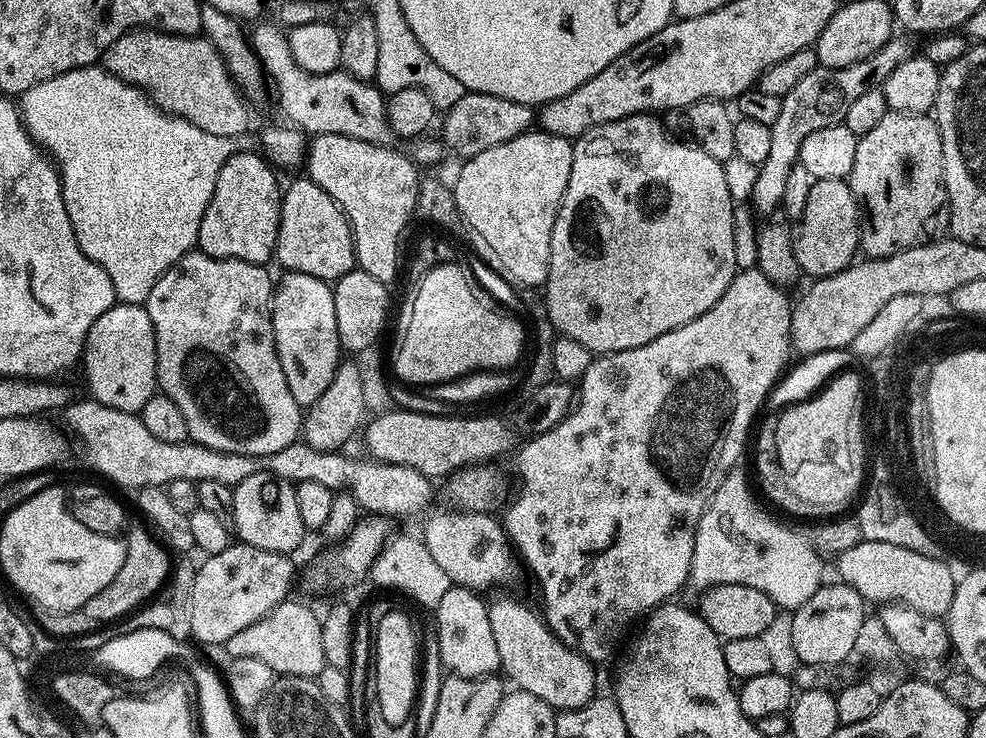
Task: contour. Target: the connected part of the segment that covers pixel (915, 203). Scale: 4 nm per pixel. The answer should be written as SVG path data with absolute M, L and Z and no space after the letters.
M888 111L870 134L857 139L854 166L846 179L860 201L860 252L865 257L892 256L907 248L941 239L949 231L950 209L944 181L942 138L931 115Z

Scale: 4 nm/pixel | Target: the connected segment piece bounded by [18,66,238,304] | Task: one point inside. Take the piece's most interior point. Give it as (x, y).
(136, 180)

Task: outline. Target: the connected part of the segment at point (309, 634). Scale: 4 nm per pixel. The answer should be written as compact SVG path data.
M285 600L269 616L263 616L261 620L254 622L254 626L238 630L234 638L223 644L223 651L228 651L228 656L232 658L258 658L280 676L319 677L325 665L322 654L322 620L306 605L295 604L294 600Z

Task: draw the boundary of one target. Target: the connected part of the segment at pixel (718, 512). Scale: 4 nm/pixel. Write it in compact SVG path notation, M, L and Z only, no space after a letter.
M737 466L726 474L726 478L710 498L710 502L698 522L694 538L692 569L688 575L691 587L703 590L713 588L715 584L754 586L754 590L762 590L762 594L766 594L773 600L777 609L798 609L802 606L802 602L810 599L810 594L814 594L820 589L820 585L825 579L824 568L820 565L821 553L815 552L810 546L810 542L806 542L806 538L802 538L795 527L792 529L787 528L784 524L779 524L770 513L763 512L756 505L756 500L752 497L751 490L748 489L748 476L742 468Z

